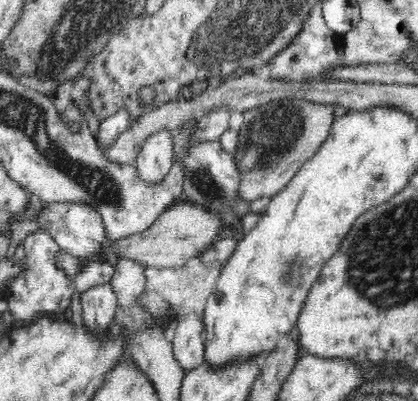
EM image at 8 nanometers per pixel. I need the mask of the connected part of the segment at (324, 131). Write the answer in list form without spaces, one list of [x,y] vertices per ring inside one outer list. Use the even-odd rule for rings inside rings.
[[[278,98],[243,112],[234,160],[240,170],[239,195],[246,201],[276,195],[326,141],[334,123],[334,104]]]

